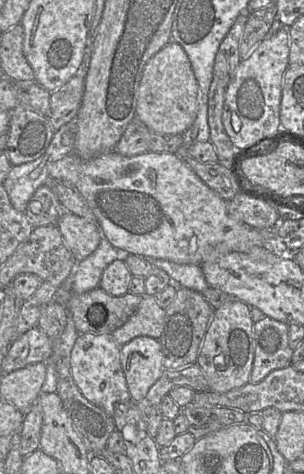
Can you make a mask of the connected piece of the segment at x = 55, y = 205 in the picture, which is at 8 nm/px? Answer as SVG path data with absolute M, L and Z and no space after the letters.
M49 184L34 192L24 211L34 228L57 224L62 212L62 206Z

